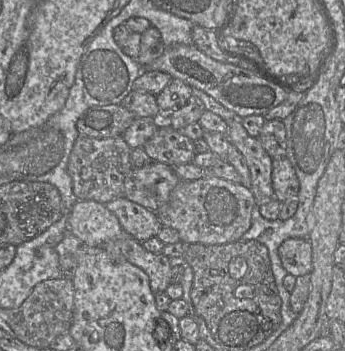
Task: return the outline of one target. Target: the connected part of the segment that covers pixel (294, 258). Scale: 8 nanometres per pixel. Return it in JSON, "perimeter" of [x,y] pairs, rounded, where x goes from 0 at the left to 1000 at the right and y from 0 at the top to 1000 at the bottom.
{"perimeter":[[[838,678],[809,701],[806,724],[838,781],[864,789],[901,778],[904,701],[893,681]]]}

